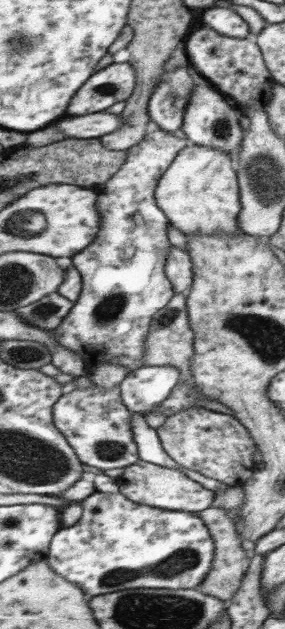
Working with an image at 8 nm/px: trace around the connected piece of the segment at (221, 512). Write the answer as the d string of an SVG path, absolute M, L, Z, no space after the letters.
M209 507L205 510L199 510L195 514L203 519L207 533L209 533L211 541L215 544L215 556L212 561L212 568L200 586L205 591L205 594L222 599L228 603L233 598L233 594L239 590L239 584L241 584L243 574L245 574L247 566L249 566L250 558L241 549L239 543L240 537L238 536L234 522L226 515L225 509Z

